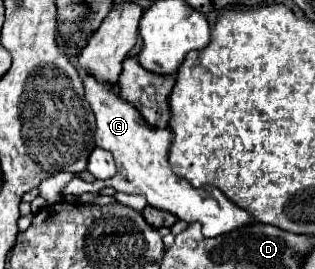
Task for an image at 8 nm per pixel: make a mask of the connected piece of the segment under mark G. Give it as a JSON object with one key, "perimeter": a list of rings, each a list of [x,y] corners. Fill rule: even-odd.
{"perimeter":[[[80,72],[84,90],[86,90],[86,100],[90,102],[90,108],[96,116],[96,144],[104,150],[110,150],[116,162],[116,174],[107,180],[95,180],[92,183],[75,177],[62,191],[64,196],[84,193],[96,193],[105,187],[112,187],[118,192],[126,194],[138,194],[148,200],[150,206],[172,212],[184,222],[200,222],[202,224],[202,234],[212,238],[226,234],[230,230],[236,230],[244,224],[252,222],[252,216],[238,208],[234,202],[230,202],[218,188],[214,186],[204,186],[204,188],[194,188],[188,180],[178,178],[168,164],[168,148],[172,140],[172,132],[168,128],[154,128],[148,122],[144,122],[142,114],[124,98],[120,98],[118,86],[106,84],[96,80],[92,74]]]}

